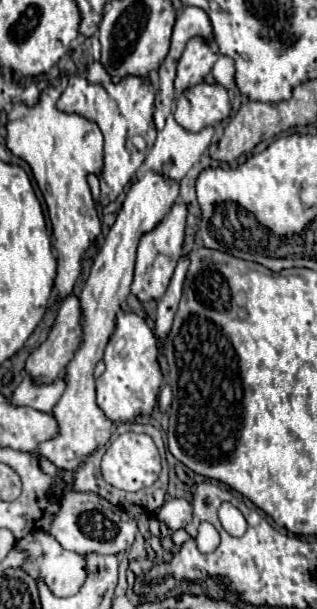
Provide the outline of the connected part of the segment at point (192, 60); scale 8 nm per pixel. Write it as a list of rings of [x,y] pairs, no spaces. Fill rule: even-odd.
[[[191,39],[177,63],[177,77],[175,77],[175,91],[181,93],[193,83],[201,83],[205,75],[211,71],[213,63],[217,61],[217,55],[211,51],[211,47],[203,39]]]

